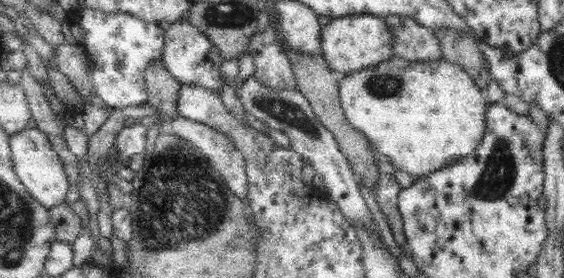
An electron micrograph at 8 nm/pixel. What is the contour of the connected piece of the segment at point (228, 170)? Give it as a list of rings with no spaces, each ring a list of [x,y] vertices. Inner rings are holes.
[[[180,116],[171,119],[169,130],[173,135],[179,135],[180,138],[190,141],[198,150],[201,150],[208,158],[208,162],[211,162],[220,175],[226,178],[230,190],[234,190],[234,194],[238,194],[242,202],[249,202],[246,199],[249,193],[249,175],[247,174],[245,155],[237,149],[235,142],[230,137],[203,122],[196,122]]]

